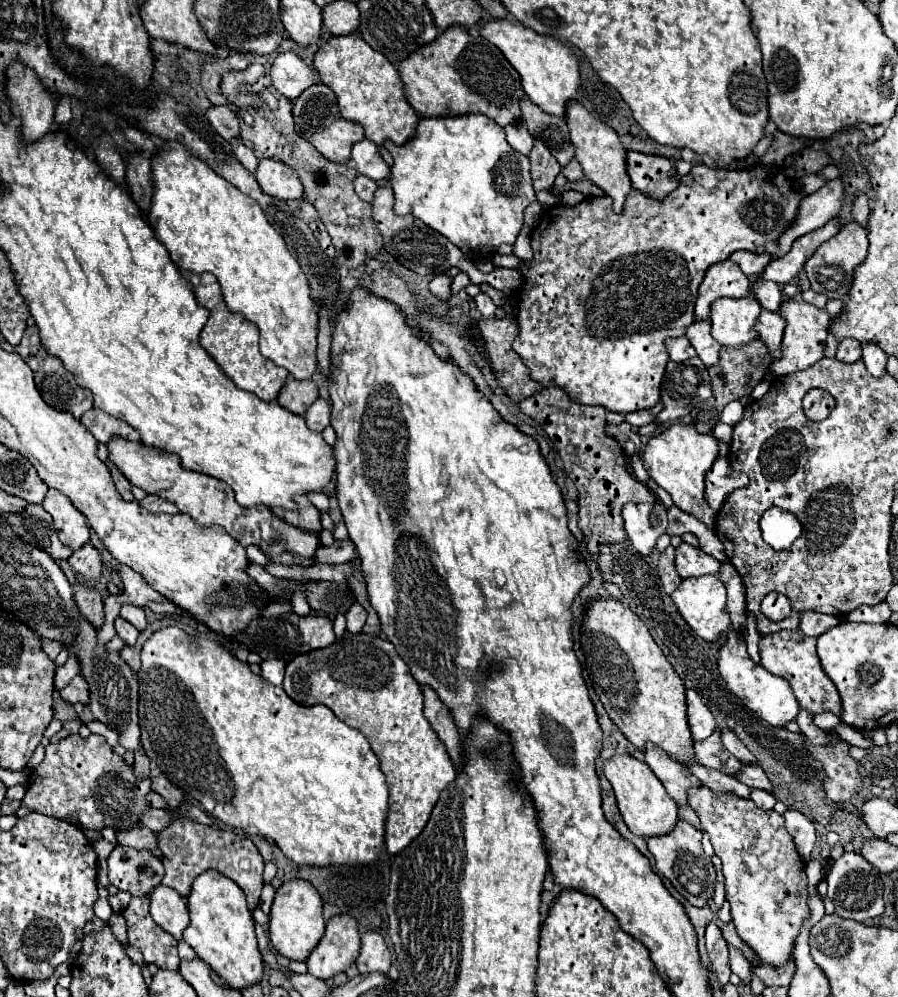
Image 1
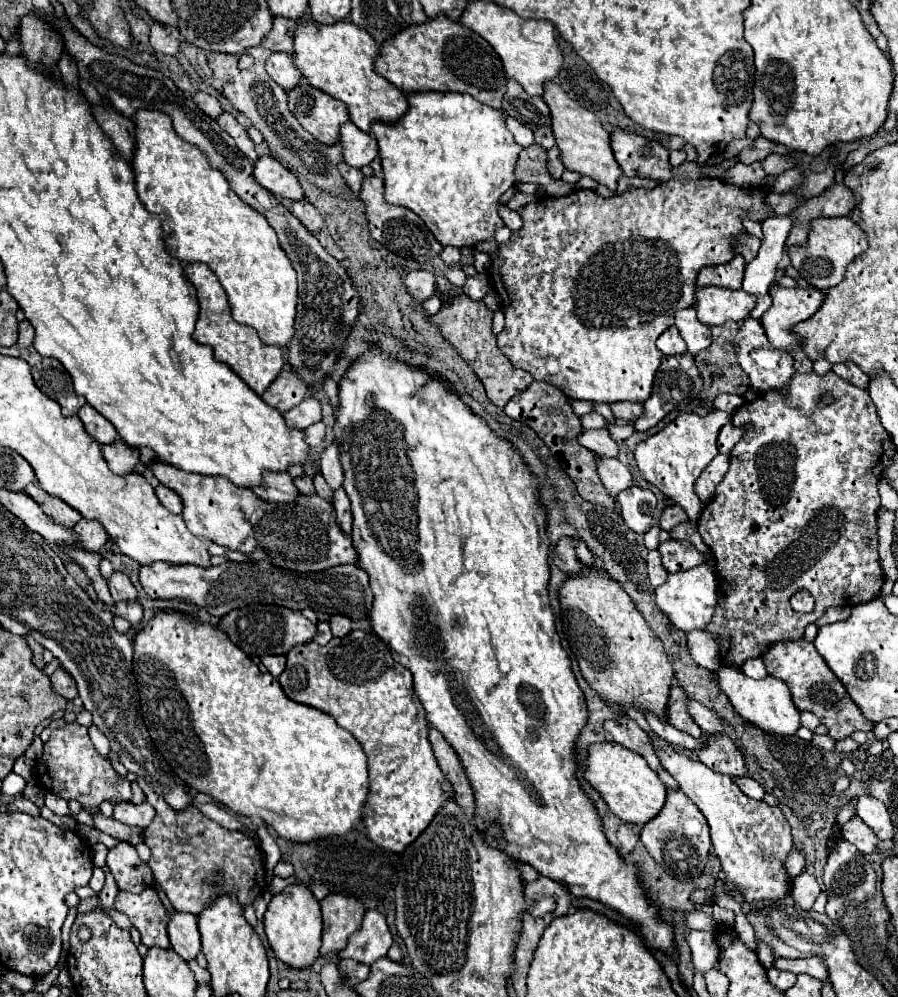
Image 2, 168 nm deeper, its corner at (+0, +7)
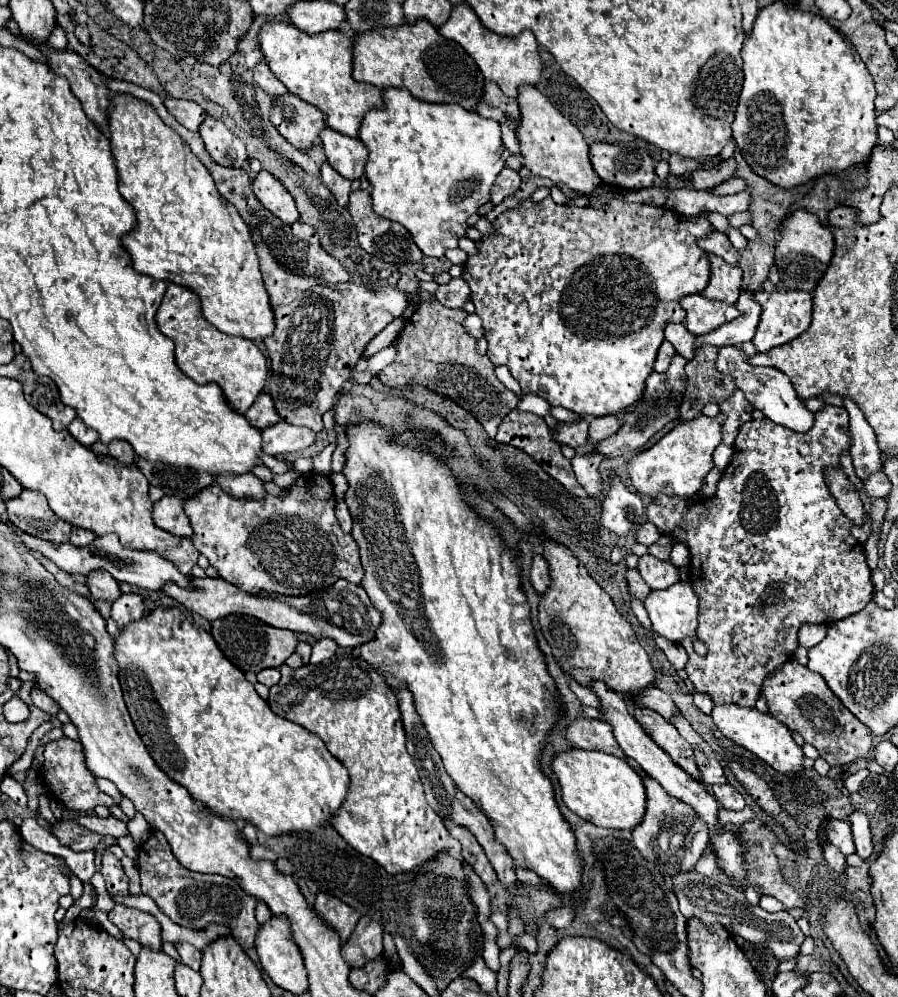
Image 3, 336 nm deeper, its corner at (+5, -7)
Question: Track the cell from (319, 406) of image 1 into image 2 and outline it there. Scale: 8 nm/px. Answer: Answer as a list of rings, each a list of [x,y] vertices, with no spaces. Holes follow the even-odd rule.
[[[314,396],[304,398],[298,406],[294,406],[292,410],[288,410],[284,414],[286,426],[294,428],[294,430],[306,430],[308,426],[320,422],[322,412],[320,412],[320,402]]]

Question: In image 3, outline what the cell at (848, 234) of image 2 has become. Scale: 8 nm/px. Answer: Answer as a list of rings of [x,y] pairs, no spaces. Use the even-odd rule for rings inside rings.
[[[799,210],[797,214],[789,214],[779,228],[777,236],[777,248],[775,248],[775,266],[779,270],[781,282],[789,290],[805,290],[813,292],[819,284],[819,278],[823,278],[827,266],[831,264],[835,250],[835,238],[827,226],[819,222],[819,218],[807,210]]]

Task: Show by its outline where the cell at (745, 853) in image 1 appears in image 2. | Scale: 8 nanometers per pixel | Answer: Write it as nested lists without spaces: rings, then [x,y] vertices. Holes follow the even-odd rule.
[[[648,732],[648,738],[656,748],[656,756],[662,762],[662,768],[674,776],[680,790],[690,796],[690,800],[706,816],[712,834],[712,846],[722,862],[722,870],[726,878],[744,892],[746,902],[778,902],[786,898],[790,880],[784,870],[784,860],[790,854],[792,836],[790,826],[780,808],[744,796],[740,788],[736,788],[732,778],[712,772],[710,768],[704,768],[700,760],[676,752],[666,740],[662,740],[654,732]]]

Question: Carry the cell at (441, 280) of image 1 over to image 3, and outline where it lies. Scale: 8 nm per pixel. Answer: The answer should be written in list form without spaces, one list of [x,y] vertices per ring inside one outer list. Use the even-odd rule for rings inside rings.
[[[251,234],[251,238],[257,248],[265,288],[275,310],[275,332],[265,338],[265,348],[271,358],[271,376],[267,380],[269,394],[285,422],[319,432],[323,428],[321,416],[333,408],[335,394],[351,378],[365,346],[389,322],[403,316],[409,306],[409,296],[393,286],[371,290],[353,282],[339,286],[319,284],[323,278],[287,270],[271,254],[271,248],[263,238],[259,238],[259,234]]]

